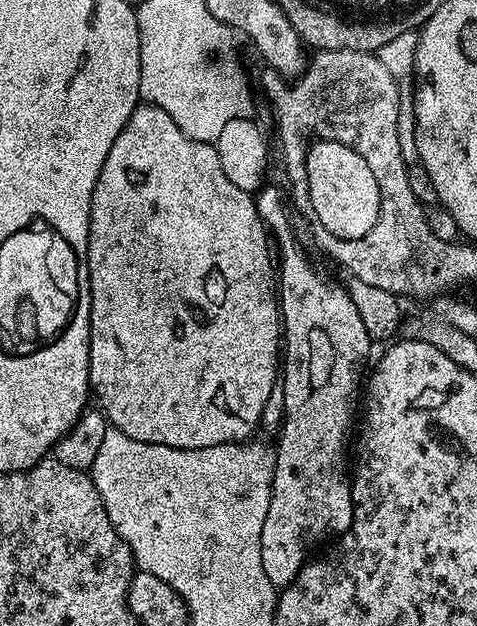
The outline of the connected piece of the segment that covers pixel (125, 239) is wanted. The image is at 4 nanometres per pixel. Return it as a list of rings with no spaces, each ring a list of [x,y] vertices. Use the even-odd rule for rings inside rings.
[[[140,103],[133,115],[129,115],[129,123],[125,123],[121,135],[113,139],[113,147],[109,147],[109,155],[95,184],[85,263],[89,267],[91,288],[91,393],[94,400],[95,397],[99,400],[98,408],[107,418],[110,428],[120,429],[129,435],[129,439],[141,439],[141,443],[157,443],[178,449],[200,449],[234,441],[242,443],[254,438],[260,428],[259,420],[269,393],[281,373],[281,314],[277,296],[277,269],[273,264],[269,230],[257,211],[254,196],[229,181],[221,169],[216,146],[189,139],[189,135],[185,135],[185,131],[181,131],[181,127],[169,119],[164,109]]]

